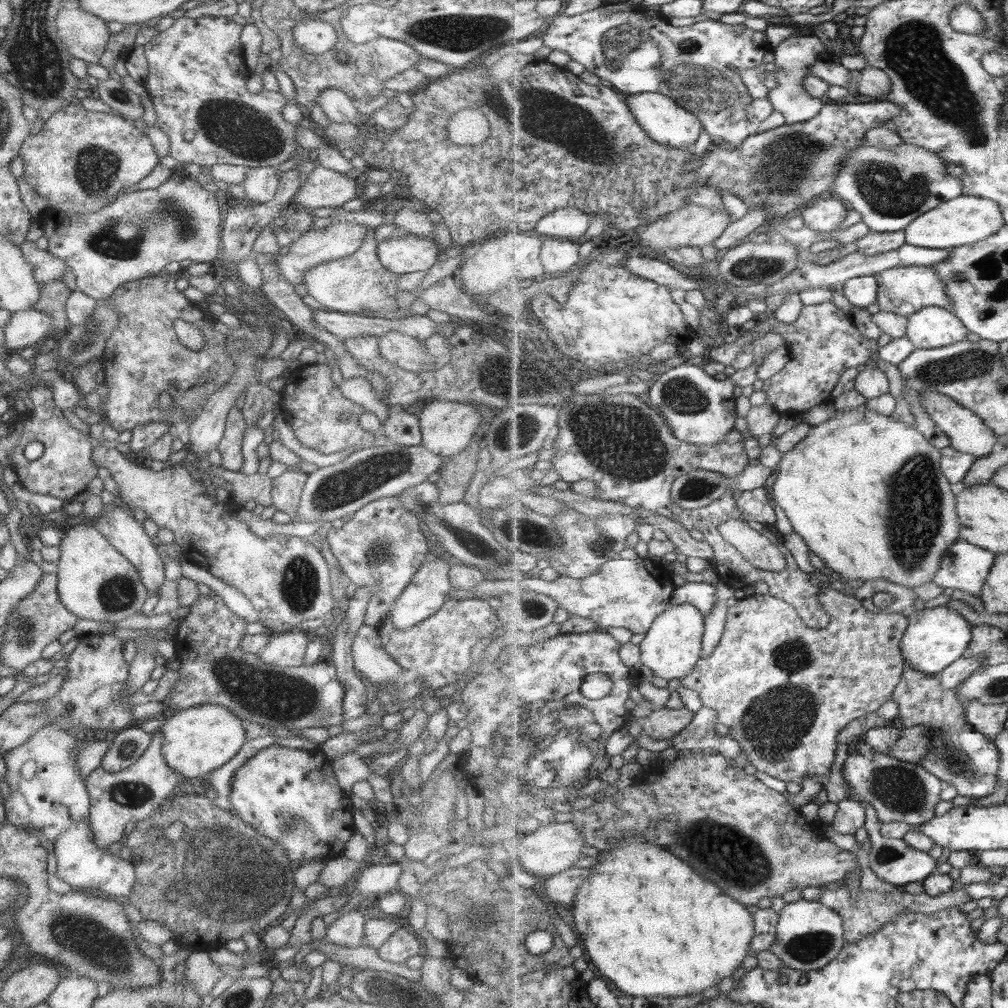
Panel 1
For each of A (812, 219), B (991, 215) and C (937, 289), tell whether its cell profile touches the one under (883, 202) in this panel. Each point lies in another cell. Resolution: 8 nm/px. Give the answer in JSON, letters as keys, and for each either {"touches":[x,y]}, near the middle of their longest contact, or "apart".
{"A":{"touches":[839,198]},"B":{"touches":[932,209]},"C":"apart"}

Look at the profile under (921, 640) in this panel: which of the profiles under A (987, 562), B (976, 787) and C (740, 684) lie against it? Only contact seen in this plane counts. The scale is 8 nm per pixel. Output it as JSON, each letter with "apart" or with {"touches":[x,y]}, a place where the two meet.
{"A":"apart","B":{"touches":[921,669]},"C":{"touches":[901,641]}}

